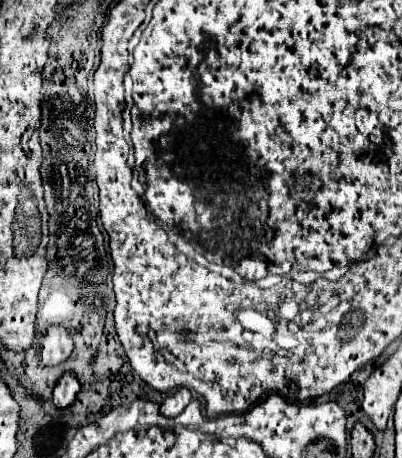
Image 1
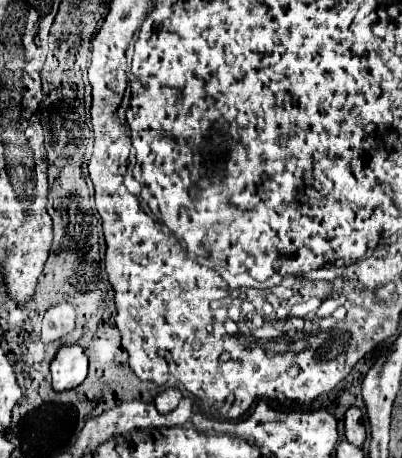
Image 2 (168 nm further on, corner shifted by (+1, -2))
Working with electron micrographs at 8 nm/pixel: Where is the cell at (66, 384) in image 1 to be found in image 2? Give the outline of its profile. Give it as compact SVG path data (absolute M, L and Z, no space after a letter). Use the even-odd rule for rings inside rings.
M63 344L51 360L53 390L79 386L87 376L87 354L79 344Z

